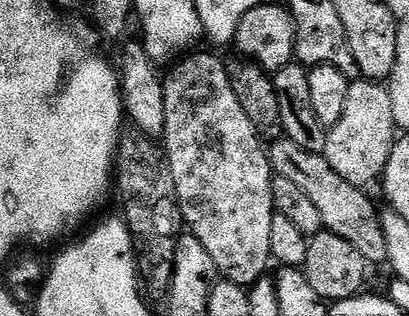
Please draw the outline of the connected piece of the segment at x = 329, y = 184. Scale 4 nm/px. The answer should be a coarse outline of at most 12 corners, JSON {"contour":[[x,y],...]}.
{"contour":[[285,139],[270,168],[292,179],[329,232],[367,261],[386,261],[380,217],[365,188],[323,154]]}

